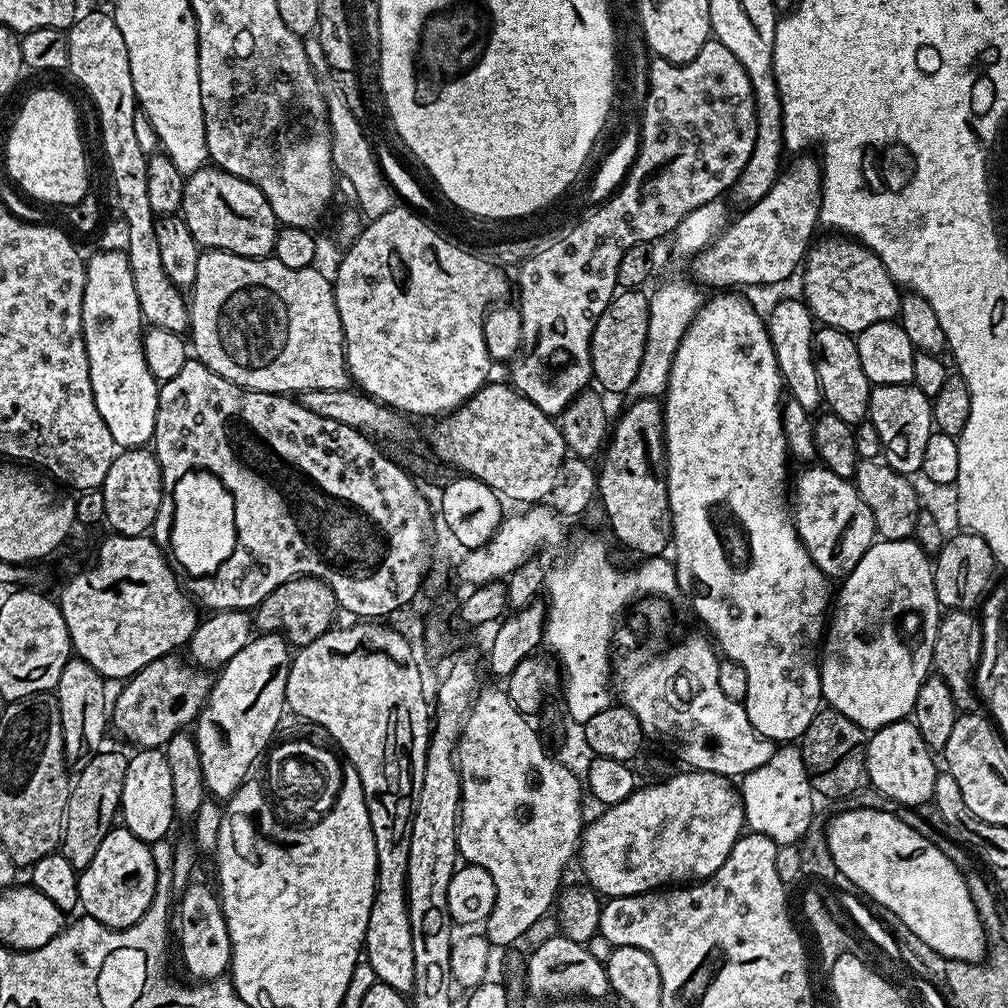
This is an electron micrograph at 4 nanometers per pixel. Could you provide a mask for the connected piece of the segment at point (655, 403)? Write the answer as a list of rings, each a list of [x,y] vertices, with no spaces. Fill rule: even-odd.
[[[649,398],[647,400],[635,400],[629,403],[628,410],[621,416],[620,421],[615,421],[614,427],[611,429],[610,435],[607,437],[606,447],[603,449],[602,457],[604,461],[598,464],[598,500],[604,503],[604,512],[608,515],[608,524],[612,527],[612,532],[629,548],[632,552],[644,556],[640,558],[660,558],[667,553],[670,548],[672,538],[672,515],[670,514],[670,506],[668,505],[668,487],[662,475],[664,467],[664,413],[662,404],[659,399]]]

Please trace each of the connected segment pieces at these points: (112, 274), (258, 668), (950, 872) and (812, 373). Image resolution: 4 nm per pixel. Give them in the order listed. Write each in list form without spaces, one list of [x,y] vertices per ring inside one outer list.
[[[96,250],[92,257],[87,257],[84,273],[82,330],[98,414],[102,414],[102,422],[106,422],[114,442],[121,449],[145,447],[156,435],[160,390],[146,362],[146,325],[138,293],[134,291],[130,262],[123,251]]]
[[[260,634],[219,669],[220,677],[215,677],[208,700],[194,721],[204,786],[216,800],[227,802],[249,779],[252,763],[263,754],[280,719],[286,716],[289,663],[288,641],[279,634]]]
[[[848,808],[845,812],[838,813],[833,820],[829,819],[827,821],[827,835],[829,856],[833,859],[833,866],[844,874],[861,893],[864,891],[873,900],[873,905],[885,907],[886,910],[896,914],[910,928],[913,934],[918,936],[922,943],[926,943],[931,950],[936,951],[943,959],[961,960],[971,964],[984,959],[988,951],[986,927],[979,918],[978,910],[975,909],[971,898],[971,890],[968,888],[968,882],[962,868],[956,865],[934,842],[928,841],[922,834],[918,834],[917,830],[911,829],[910,826],[906,826],[905,822],[900,821],[896,817],[895,811],[879,812],[876,808]]]
[[[800,298],[780,300],[766,312],[766,327],[770,334],[770,342],[774,346],[774,358],[778,358],[780,379],[784,382],[787,395],[801,404],[809,414],[815,413],[815,408],[824,404],[824,395],[818,382],[818,370],[814,370],[812,339],[817,325],[811,310]]]

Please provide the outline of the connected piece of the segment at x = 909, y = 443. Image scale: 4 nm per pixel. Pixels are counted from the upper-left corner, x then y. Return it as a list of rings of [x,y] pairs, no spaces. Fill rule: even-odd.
[[[878,384],[875,385],[870,394],[868,403],[868,419],[871,420],[874,430],[878,430],[878,438],[882,438],[884,443],[883,463],[888,464],[895,472],[900,472],[903,476],[911,477],[920,472],[922,466],[922,454],[926,454],[926,442],[930,442],[934,431],[932,418],[933,401],[922,390],[911,384]]]

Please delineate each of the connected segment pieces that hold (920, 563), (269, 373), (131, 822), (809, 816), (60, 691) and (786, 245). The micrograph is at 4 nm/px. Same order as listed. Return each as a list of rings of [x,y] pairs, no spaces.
[[[877,539],[868,547],[866,554],[854,566],[852,573],[843,577],[840,588],[840,597],[834,600],[834,615],[830,620],[830,627],[822,640],[822,655],[819,657],[820,662],[820,695],[823,703],[827,707],[833,708],[838,714],[845,716],[850,722],[854,722],[859,728],[865,730],[875,730],[884,728],[888,724],[893,724],[896,720],[903,720],[911,717],[912,707],[918,698],[918,690],[922,682],[933,671],[932,651],[934,650],[934,638],[940,625],[942,609],[936,591],[934,590],[934,578],[932,577],[933,561],[930,556],[924,552],[922,546],[916,543],[915,539],[906,540],[882,540]]]
[[[201,251],[196,281],[190,289],[190,348],[195,359],[214,370],[214,374],[255,392],[299,394],[349,387],[336,289],[333,281],[329,277],[327,280],[318,269],[313,266],[290,270],[290,266],[282,266],[282,262],[274,258],[256,259],[225,251]]]
[[[141,748],[128,756],[126,782],[122,786],[119,815],[123,827],[142,838],[151,846],[155,840],[165,839],[172,828],[172,819],[177,819],[173,795],[173,779],[170,778],[169,763],[159,748]]]
[[[777,747],[766,766],[760,766],[758,770],[743,776],[738,791],[744,799],[744,823],[748,832],[762,834],[778,846],[800,844],[814,817],[814,793],[799,747]]]
[[[70,658],[62,666],[58,686],[54,690],[56,705],[62,718],[62,738],[64,739],[64,763],[69,769],[79,770],[90,762],[90,758],[101,751],[104,731],[110,728],[110,700],[104,697],[106,681],[84,660]]]
[[[804,154],[799,157],[800,160],[797,164],[792,164],[783,169],[780,173],[780,177],[776,180],[776,185],[772,187],[767,194],[765,194],[757,204],[745,207],[743,209],[744,214],[738,219],[733,219],[725,229],[720,233],[719,236],[715,238],[707,247],[703,249],[700,253],[697,253],[691,261],[692,273],[691,277],[701,285],[708,284],[710,286],[716,287],[716,290],[728,290],[730,286],[768,286],[770,284],[778,284],[786,279],[788,279],[796,270],[801,267],[803,260],[807,257],[809,249],[813,241],[813,234],[815,228],[818,228],[820,219],[820,194],[822,191],[822,164],[819,159],[816,160],[809,154]]]

